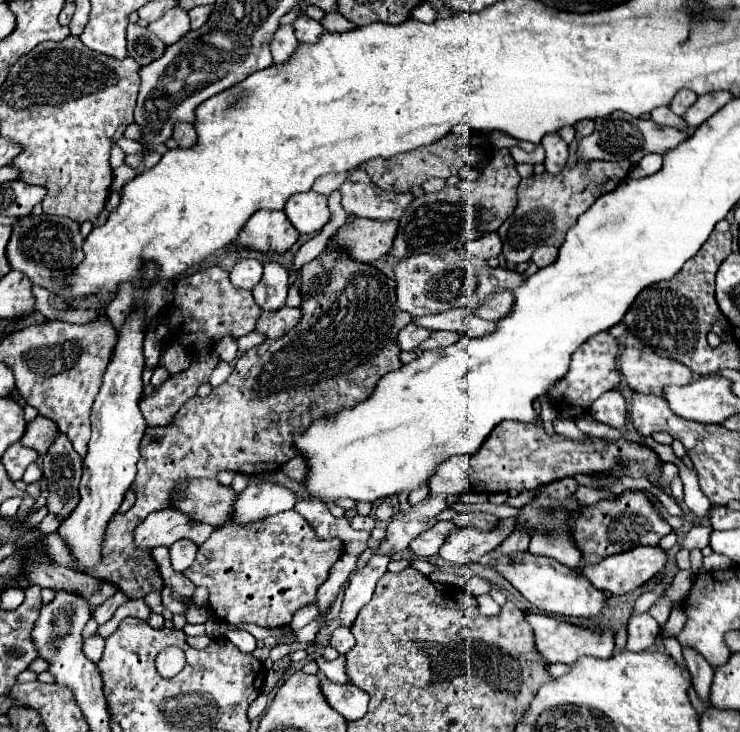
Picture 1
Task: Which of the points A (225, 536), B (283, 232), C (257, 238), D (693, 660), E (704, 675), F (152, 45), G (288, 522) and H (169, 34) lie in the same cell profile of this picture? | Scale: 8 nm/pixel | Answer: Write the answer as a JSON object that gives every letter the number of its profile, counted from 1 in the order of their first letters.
{"A":1,"B":2,"C":2,"D":3,"E":3,"F":4,"G":1,"H":5}

